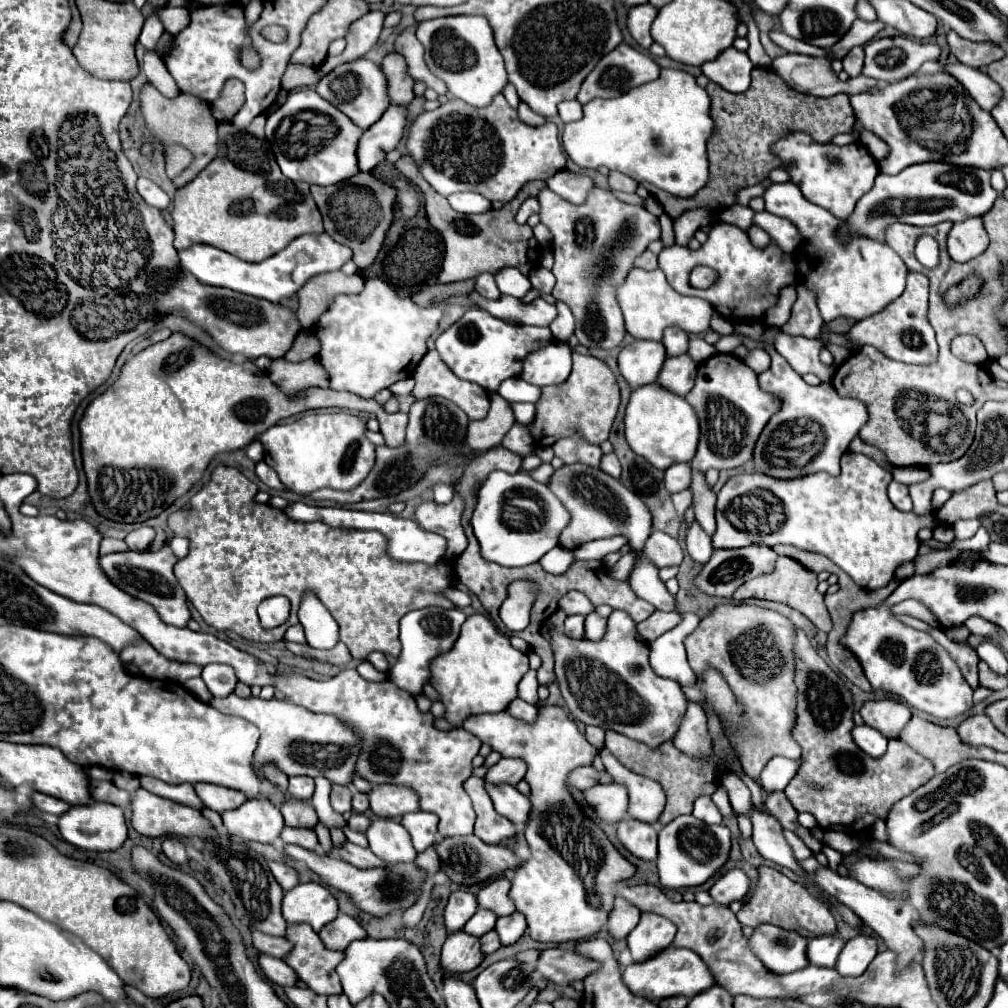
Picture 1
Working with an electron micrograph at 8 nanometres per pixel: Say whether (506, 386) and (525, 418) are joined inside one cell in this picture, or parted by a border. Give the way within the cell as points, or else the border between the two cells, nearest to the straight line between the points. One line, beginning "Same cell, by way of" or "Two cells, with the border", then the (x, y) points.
Two cells, with the border (511, 404), (518, 402), (536, 404)

